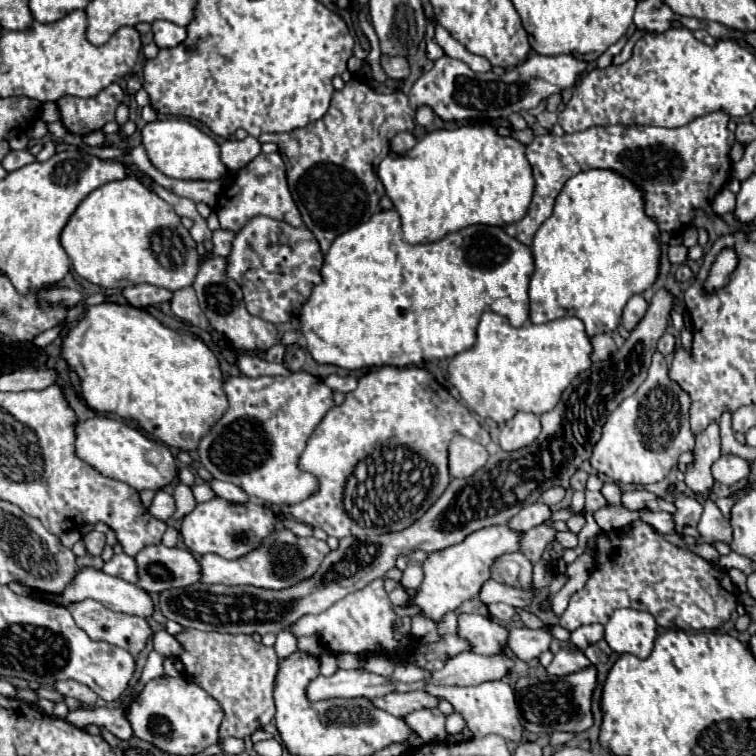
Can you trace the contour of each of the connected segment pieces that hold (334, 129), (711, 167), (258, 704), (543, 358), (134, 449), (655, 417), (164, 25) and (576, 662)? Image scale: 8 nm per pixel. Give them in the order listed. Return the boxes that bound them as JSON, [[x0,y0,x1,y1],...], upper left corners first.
[[265,81,413,253],[505,111,735,245],[175,629,277,739],[447,313,591,423],[75,417,177,491],[591,357,695,485],[153,21,187,49],[547,647,591,677]]

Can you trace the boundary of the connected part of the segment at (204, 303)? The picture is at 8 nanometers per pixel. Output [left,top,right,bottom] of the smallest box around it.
[193,257,279,351]

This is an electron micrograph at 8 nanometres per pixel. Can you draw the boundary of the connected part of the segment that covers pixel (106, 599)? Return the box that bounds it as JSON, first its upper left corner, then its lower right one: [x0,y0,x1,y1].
[57,567,153,617]

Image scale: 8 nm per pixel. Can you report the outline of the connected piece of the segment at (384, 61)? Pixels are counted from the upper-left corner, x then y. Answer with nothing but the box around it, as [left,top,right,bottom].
[381,55,409,81]

